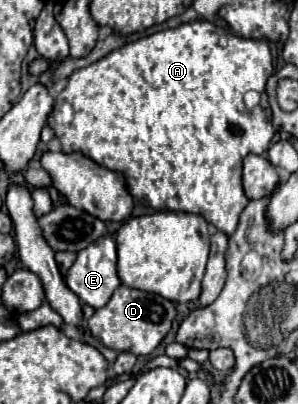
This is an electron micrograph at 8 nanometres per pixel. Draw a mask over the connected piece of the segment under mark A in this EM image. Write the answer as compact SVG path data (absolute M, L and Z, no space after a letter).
M192 21L192 23L184 23L180 27L174 27L174 29L166 29L166 31L158 31L154 35L142 37L142 39L138 39L134 43L128 43L128 45L108 53L104 59L100 59L100 61L72 73L66 89L55 100L52 114L48 119L48 125L54 129L54 135L60 139L64 153L66 151L80 151L82 155L90 157L98 165L102 165L102 167L106 167L110 171L124 173L130 193L138 201L142 201L144 205L148 205L152 209L158 209L158 211L186 211L186 213L202 215L208 223L214 223L216 229L232 235L236 225L238 225L238 217L240 217L242 209L248 203L248 197L244 195L244 189L242 189L242 159L248 153L266 153L268 145L270 145L270 141L274 137L274 129L270 125L270 109L264 111L258 105L252 111L248 111L244 107L242 97L250 89L262 93L266 89L266 81L268 81L268 77L272 73L274 73L272 55L270 55L270 47L268 47L266 41L238 37L238 35L234 35L234 33L214 25L210 21Z

